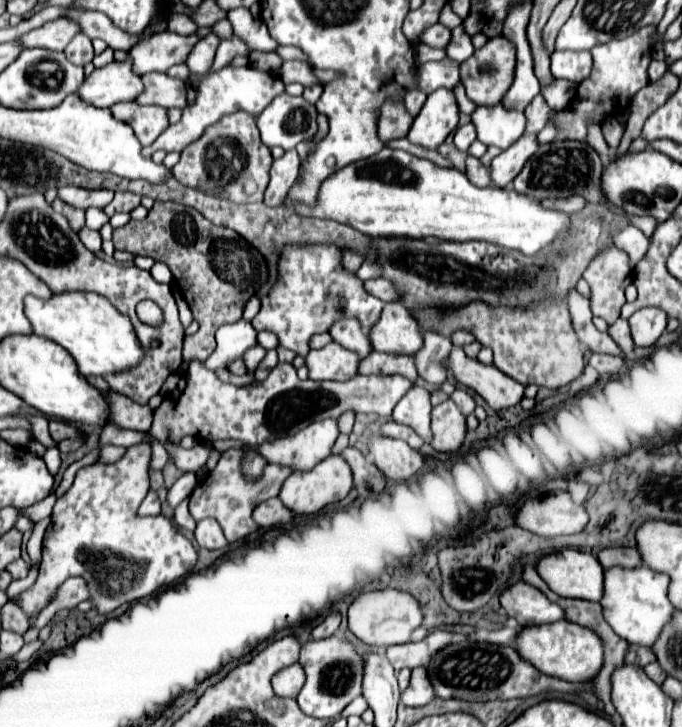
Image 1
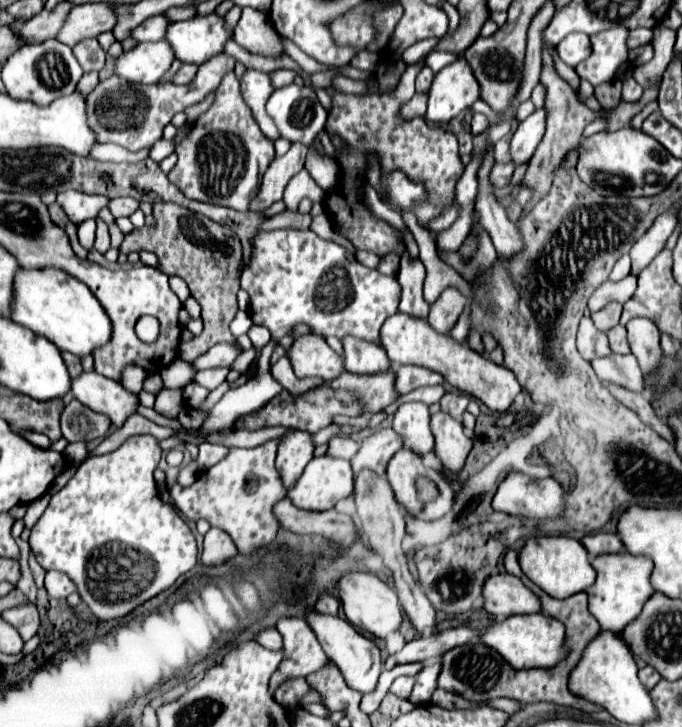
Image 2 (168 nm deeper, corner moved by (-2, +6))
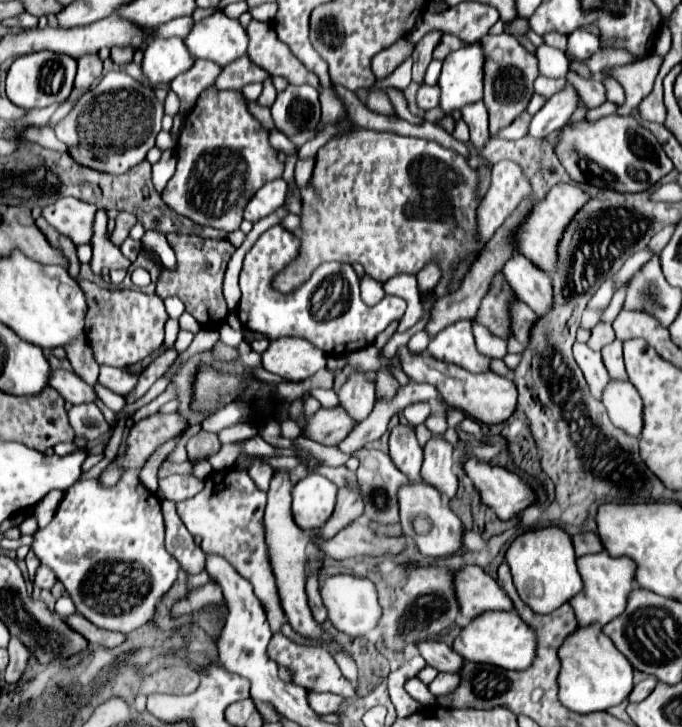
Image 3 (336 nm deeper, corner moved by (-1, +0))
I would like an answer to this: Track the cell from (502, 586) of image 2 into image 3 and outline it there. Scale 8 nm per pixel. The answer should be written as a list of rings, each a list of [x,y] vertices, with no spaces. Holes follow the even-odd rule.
[[[463,566],[459,574],[455,574],[461,616],[475,620],[483,612],[515,610],[507,592],[479,566]]]

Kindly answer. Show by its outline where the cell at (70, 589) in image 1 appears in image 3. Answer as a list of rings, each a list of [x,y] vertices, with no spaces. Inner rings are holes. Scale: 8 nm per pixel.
[[[39,566],[37,574],[35,574],[35,586],[51,590],[55,584],[57,584],[57,578],[55,578],[55,574],[51,572],[51,568],[47,568],[47,566]]]

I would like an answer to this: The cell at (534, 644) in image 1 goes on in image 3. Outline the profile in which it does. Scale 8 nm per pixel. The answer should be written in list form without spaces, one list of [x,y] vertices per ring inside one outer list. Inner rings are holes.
[[[491,612],[481,614],[475,622],[463,628],[461,634],[455,638],[453,648],[465,660],[493,664],[505,670],[527,670],[535,660],[537,636],[535,630],[529,624],[525,624],[517,612]]]

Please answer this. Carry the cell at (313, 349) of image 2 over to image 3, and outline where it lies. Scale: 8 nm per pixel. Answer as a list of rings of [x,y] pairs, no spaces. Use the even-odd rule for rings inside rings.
[[[277,338],[263,352],[265,370],[301,382],[327,366],[327,354],[305,338]]]

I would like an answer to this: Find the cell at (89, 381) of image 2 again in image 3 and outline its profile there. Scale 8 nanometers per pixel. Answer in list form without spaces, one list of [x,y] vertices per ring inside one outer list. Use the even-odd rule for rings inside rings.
[[[53,370],[49,386],[55,388],[71,404],[87,404],[87,402],[95,402],[97,400],[95,388],[91,384],[83,382],[75,372]]]

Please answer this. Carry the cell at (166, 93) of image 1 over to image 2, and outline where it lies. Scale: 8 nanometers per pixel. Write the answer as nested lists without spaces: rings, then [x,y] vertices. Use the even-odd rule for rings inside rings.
[[[184,64],[184,66],[176,72],[174,82],[176,82],[176,84],[190,84],[190,82],[194,80],[196,72],[198,72],[198,64]]]

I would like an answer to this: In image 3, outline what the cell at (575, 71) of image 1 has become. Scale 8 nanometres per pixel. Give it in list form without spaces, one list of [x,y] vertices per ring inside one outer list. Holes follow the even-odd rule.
[[[579,28],[579,30],[575,30],[575,32],[569,36],[567,56],[577,58],[577,60],[587,60],[597,48],[599,48],[597,36],[593,36],[591,32]]]

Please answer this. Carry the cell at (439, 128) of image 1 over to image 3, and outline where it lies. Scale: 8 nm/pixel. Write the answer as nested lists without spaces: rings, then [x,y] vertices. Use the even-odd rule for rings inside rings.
[[[479,44],[455,50],[443,60],[439,88],[439,108],[445,116],[483,100],[483,50]]]

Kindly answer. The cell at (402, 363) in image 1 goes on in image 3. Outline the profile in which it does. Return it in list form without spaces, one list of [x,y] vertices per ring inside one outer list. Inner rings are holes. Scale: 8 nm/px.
[[[341,406],[319,408],[319,412],[309,418],[303,434],[325,446],[337,446],[357,424],[359,422],[353,416],[347,416],[347,410]]]

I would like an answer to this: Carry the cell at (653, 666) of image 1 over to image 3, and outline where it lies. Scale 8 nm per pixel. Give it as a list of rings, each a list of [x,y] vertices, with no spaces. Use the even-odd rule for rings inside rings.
[[[645,678],[643,682],[639,682],[635,688],[633,688],[633,692],[631,692],[631,702],[641,702],[643,698],[647,698],[651,692],[653,692],[653,688],[655,688],[655,684],[657,684],[657,680],[655,678]]]

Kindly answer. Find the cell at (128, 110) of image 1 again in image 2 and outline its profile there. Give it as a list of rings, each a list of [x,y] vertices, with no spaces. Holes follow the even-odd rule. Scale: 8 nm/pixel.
[[[218,54],[210,58],[208,62],[200,64],[200,70],[192,84],[178,86],[178,84],[128,84],[120,78],[110,76],[102,80],[88,96],[88,126],[96,132],[96,142],[106,144],[118,144],[124,146],[130,152],[138,152],[144,148],[152,148],[156,140],[162,138],[162,128],[172,120],[176,112],[182,112],[184,108],[202,102],[210,92],[214,92],[220,86],[220,80],[228,70],[234,70],[236,58],[228,54]]]

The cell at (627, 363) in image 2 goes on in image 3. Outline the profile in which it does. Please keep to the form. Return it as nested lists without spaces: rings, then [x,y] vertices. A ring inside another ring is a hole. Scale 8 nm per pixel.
[[[611,380],[601,398],[603,406],[609,412],[609,418],[615,426],[625,430],[627,434],[641,434],[643,426],[643,406],[641,406],[641,396],[637,394],[635,386],[629,380]]]

